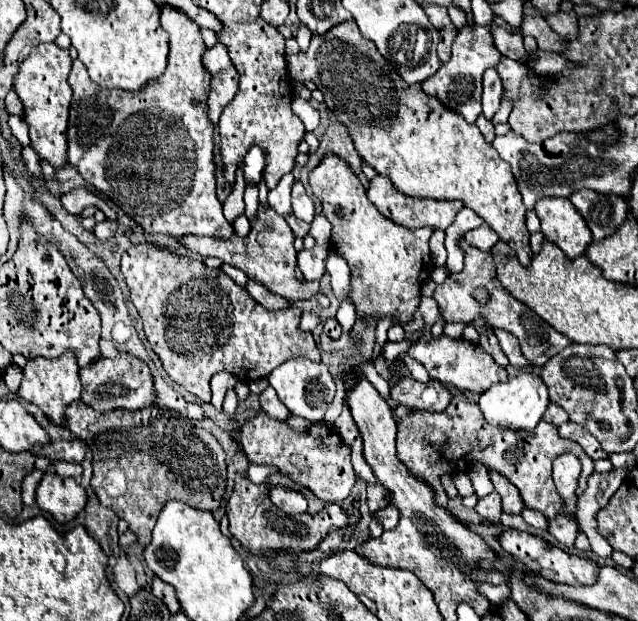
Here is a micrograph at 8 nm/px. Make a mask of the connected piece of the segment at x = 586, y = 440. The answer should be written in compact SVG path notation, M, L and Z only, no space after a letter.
M568 421L568 423L560 425L558 431L560 431L560 437L570 439L570 441L576 441L594 461L598 461L598 459L608 459L608 453L600 447L600 443L596 441L596 437L592 437L592 433L586 431L584 427L580 427L580 425Z

